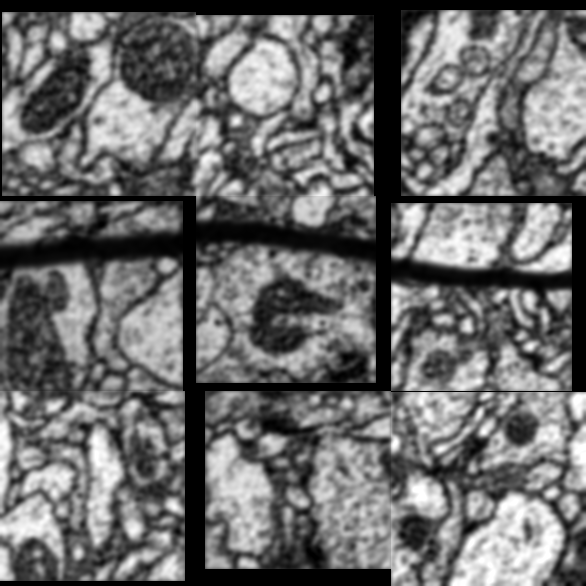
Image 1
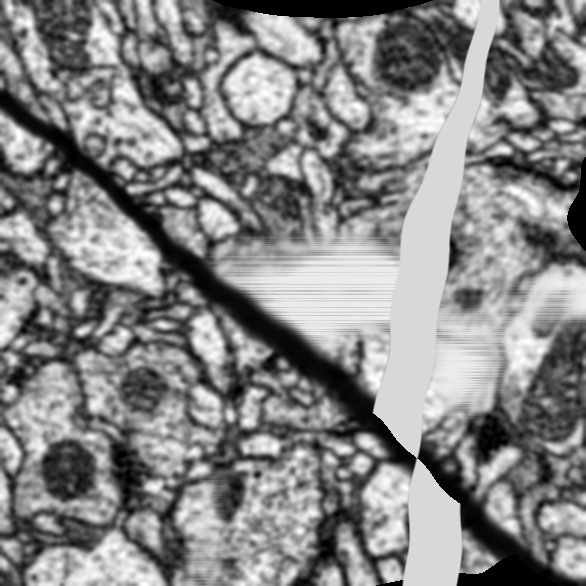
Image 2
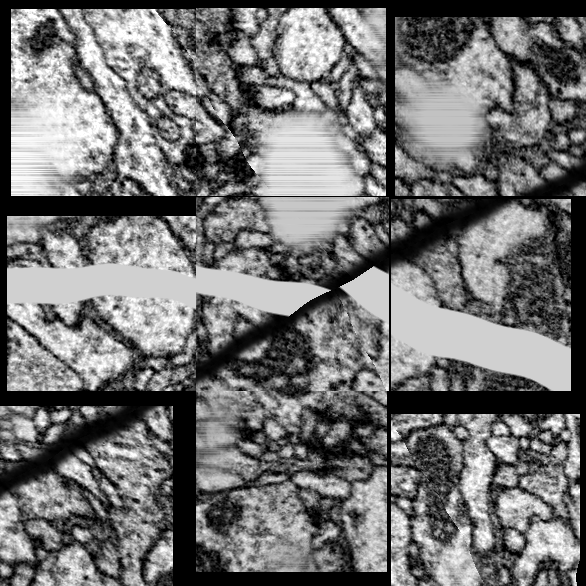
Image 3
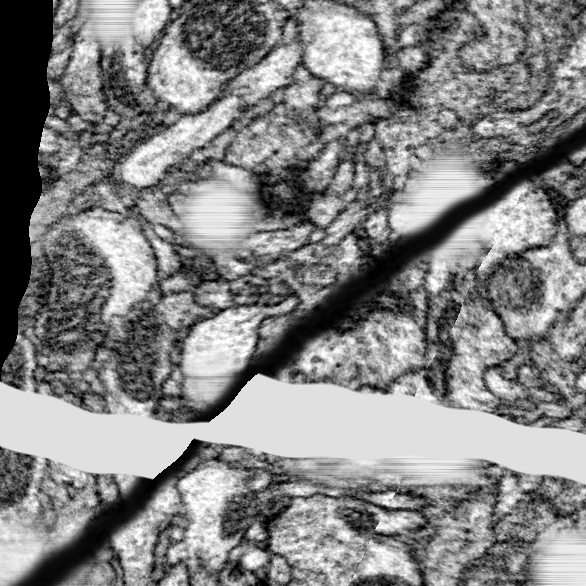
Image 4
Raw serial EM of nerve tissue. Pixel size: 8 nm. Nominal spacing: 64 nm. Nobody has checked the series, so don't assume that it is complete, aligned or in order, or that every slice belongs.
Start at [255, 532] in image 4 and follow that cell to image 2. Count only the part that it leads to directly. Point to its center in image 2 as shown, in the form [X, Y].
[332, 500]

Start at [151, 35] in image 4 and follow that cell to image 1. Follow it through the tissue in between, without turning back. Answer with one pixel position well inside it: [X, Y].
[86, 23]

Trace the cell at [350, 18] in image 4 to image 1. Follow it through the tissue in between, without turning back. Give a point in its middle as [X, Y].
[264, 78]

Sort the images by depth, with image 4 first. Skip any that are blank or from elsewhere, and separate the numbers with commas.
4, 3, 1, 2

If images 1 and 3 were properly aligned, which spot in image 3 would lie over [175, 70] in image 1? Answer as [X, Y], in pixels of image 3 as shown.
[420, 34]

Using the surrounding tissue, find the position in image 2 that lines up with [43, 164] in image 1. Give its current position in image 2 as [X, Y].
[569, 113]

